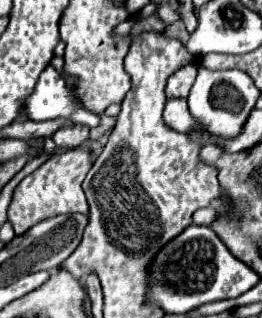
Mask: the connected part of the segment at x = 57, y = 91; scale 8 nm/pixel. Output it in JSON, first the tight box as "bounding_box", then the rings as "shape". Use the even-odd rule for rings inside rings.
{"bounding_box":[22,65,100,127],"shape":[[[48,65],[34,87],[34,91],[24,99],[22,115],[30,121],[44,121],[52,117],[72,117],[72,121],[86,125],[86,127],[98,127],[100,117],[94,113],[84,113],[84,109],[76,111],[76,105],[70,103],[72,97],[68,97],[68,89],[64,89],[64,79],[60,73]]]}

